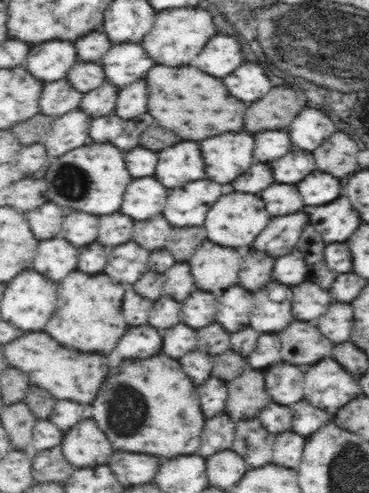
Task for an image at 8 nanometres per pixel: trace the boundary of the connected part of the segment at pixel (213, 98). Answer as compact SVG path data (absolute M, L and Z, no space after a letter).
M152 67L146 75L148 83L148 111L162 125L176 131L182 139L202 141L212 135L228 131L244 131L246 105L228 95L224 83L196 67Z

